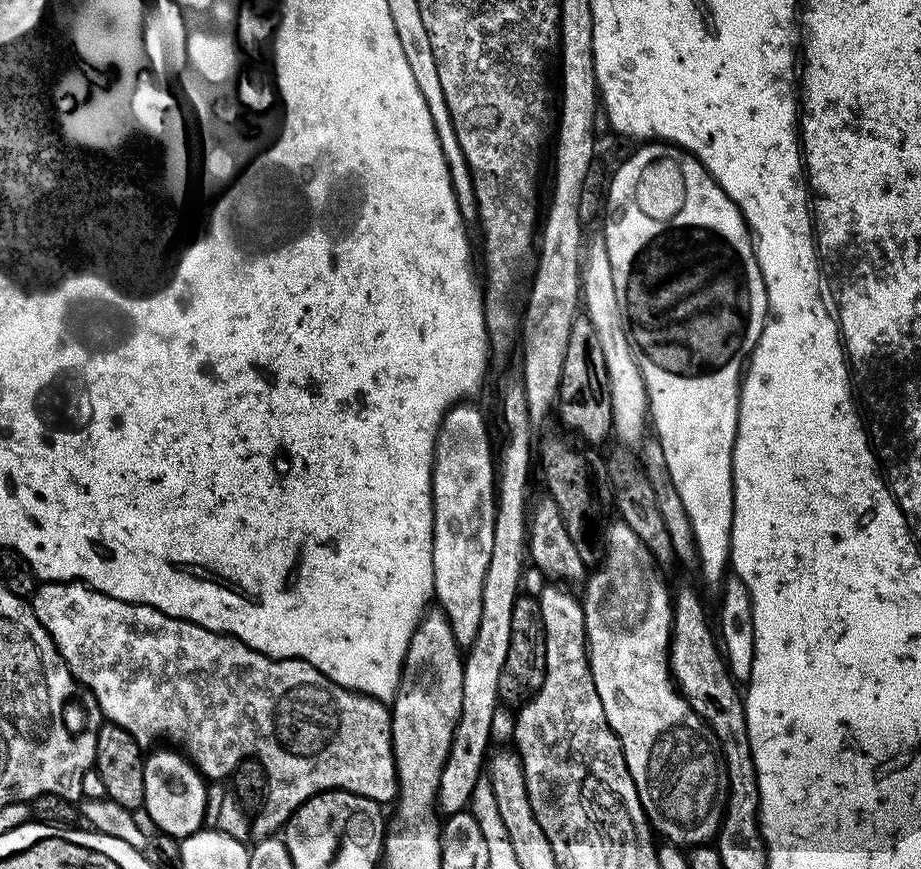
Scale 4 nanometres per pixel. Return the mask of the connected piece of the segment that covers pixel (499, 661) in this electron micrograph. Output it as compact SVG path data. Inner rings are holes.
M523 379L508 380L500 392L500 416L503 426L508 430L508 445L504 453L499 453L497 469L497 501L496 529L494 530L494 554L490 554L490 566L486 570L486 582L482 594L482 622L478 626L478 634L472 647L467 651L464 661L464 681L462 682L462 714L456 726L456 738L452 742L452 753L444 764L444 773L440 779L438 793L441 801L448 800L452 792L461 796L464 802L471 801L472 791L477 780L481 779L480 763L484 760L484 751L490 745L492 735L492 719L498 710L498 674L502 674L502 666L506 662L506 654L510 650L512 633L512 611L516 608L516 591L520 588L520 566L526 554L526 512L524 516L524 498L528 494L528 466L534 458L534 429L528 417L526 406L526 390Z

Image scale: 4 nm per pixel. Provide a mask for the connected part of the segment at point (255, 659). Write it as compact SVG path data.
M44 582L39 585L33 596L30 596L32 613L42 622L42 626L56 644L56 649L62 654L66 666L72 671L73 678L92 692L97 704L103 712L105 721L122 726L122 730L129 732L141 746L147 745L147 740L160 740L165 736L173 740L186 753L189 760L200 769L209 781L231 777L232 772L244 760L255 758L268 775L268 797L264 799L264 807L259 809L256 821L252 824L253 841L269 839L279 833L302 805L319 792L339 790L352 792L356 796L365 796L381 806L391 805L398 795L396 783L396 759L392 749L392 713L387 703L373 700L370 696L362 696L358 692L338 686L330 678L326 678L314 666L305 660L274 660L272 657L246 646L237 636L230 636L227 632L211 632L188 620L179 620L173 616L162 614L156 608L145 604L131 604L122 602L113 596L102 594L96 588L89 588L83 582Z

